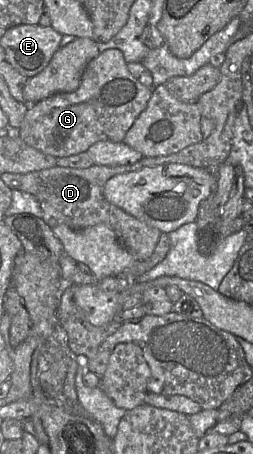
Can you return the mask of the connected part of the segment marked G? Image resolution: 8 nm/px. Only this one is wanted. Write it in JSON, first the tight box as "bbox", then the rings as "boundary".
{"bbox":[19,49,152,158],"boundary":[[[107,49],[86,65],[75,91],[28,104],[19,136],[27,145],[56,158],[85,152],[98,141],[123,142],[129,128],[147,107],[152,92],[152,87],[143,85],[129,72],[119,49]]]}

